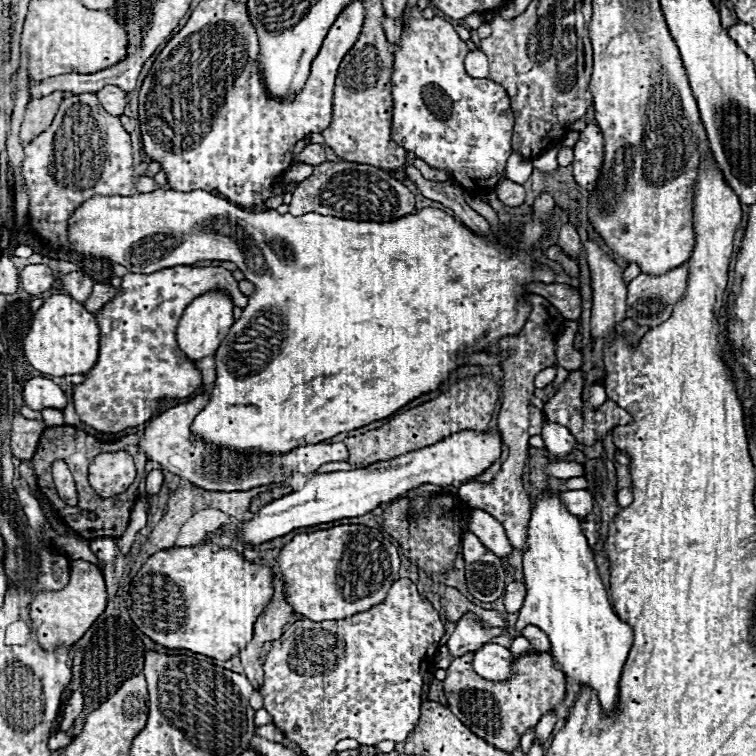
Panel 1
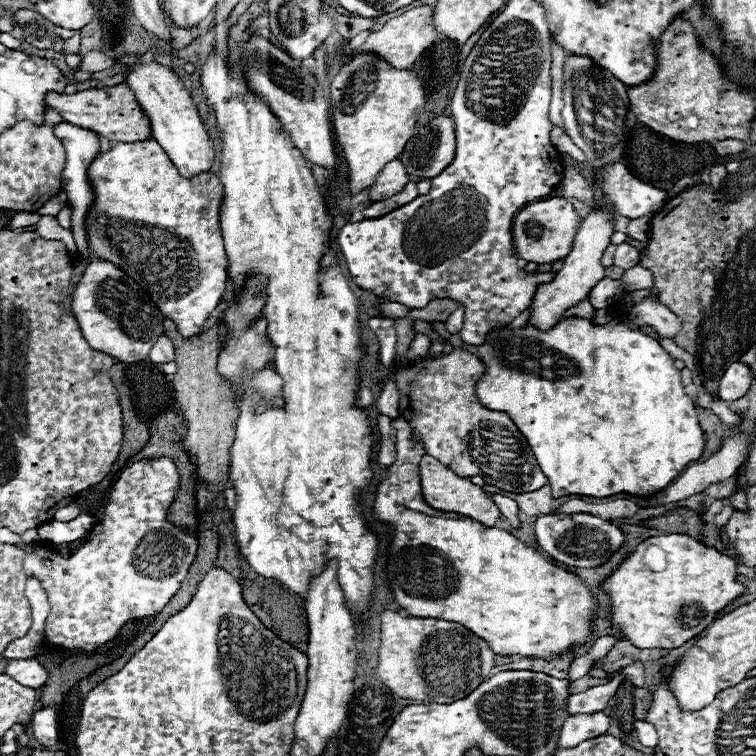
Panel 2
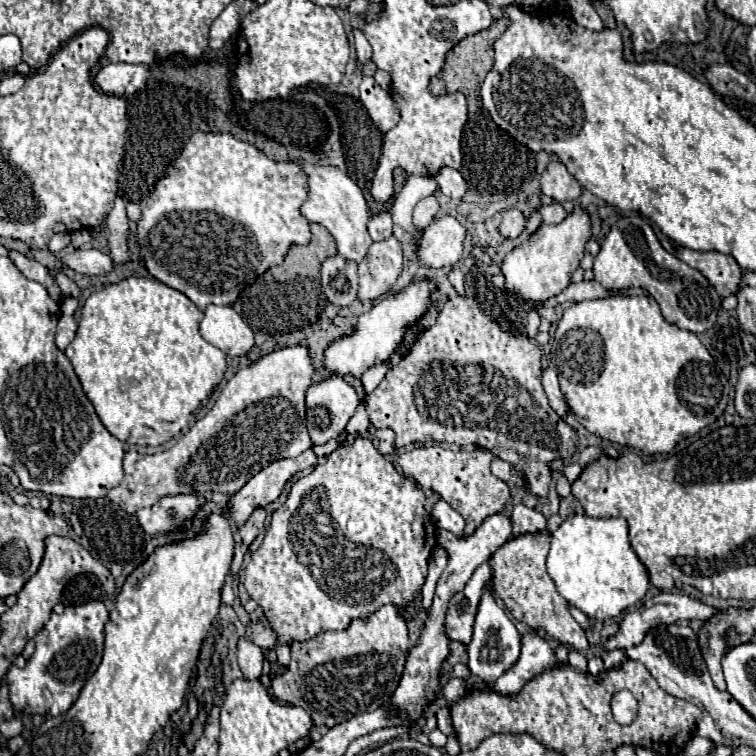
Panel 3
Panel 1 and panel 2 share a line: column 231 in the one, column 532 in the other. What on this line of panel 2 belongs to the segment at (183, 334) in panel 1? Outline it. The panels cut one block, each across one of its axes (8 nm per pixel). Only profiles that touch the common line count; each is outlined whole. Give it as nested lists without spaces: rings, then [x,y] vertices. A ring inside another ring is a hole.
[[[588,210],[586,218],[582,218],[582,224],[580,224],[580,230],[576,234],[576,240],[572,244],[572,250],[564,262],[564,266],[558,270],[558,274],[554,276],[552,282],[544,282],[538,286],[536,290],[536,296],[530,304],[530,316],[528,316],[528,322],[526,326],[534,326],[536,330],[542,330],[542,332],[548,332],[550,328],[556,326],[556,322],[562,320],[564,312],[572,306],[576,306],[580,300],[584,300],[588,296],[588,292],[604,278],[604,268],[600,264],[600,258],[602,258],[602,252],[606,250],[608,246],[608,240],[614,232],[614,220],[612,220],[612,210],[606,210],[604,214],[602,212],[596,212],[596,210]]]

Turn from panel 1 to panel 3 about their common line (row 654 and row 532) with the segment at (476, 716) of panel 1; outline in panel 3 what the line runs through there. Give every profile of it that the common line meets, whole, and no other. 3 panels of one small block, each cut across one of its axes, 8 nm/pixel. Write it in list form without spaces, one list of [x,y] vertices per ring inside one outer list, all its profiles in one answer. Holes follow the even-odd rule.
[[[378,429],[376,436],[379,442],[378,451],[381,454],[396,456],[396,462],[400,464],[400,468],[404,470],[404,474],[408,478],[414,478],[416,482],[424,482],[428,488],[438,492],[446,502],[450,502],[456,512],[460,512],[464,516],[464,520],[466,520],[464,534],[466,536],[470,536],[488,514],[496,514],[508,502],[510,490],[508,490],[506,482],[502,482],[500,478],[496,478],[490,472],[490,462],[492,462],[494,454],[488,450],[454,452],[454,450],[448,450],[442,446],[432,446],[432,448],[416,448],[406,454],[396,454],[392,430]],[[542,530],[515,536],[502,545],[489,559],[492,569],[492,592],[498,596],[510,614],[534,630],[544,630],[554,640],[572,646],[578,652],[590,648],[584,630],[572,618],[568,602],[558,594],[552,578],[546,572],[546,554],[550,548],[550,532]]]

